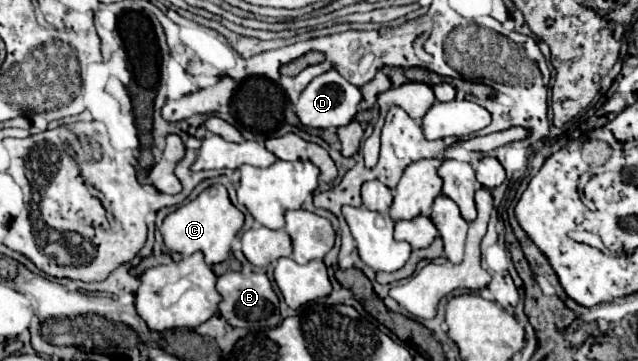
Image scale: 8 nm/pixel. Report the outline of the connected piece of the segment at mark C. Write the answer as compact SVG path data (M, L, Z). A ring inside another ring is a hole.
M211 185L209 189L201 191L197 199L181 205L177 211L169 213L163 219L161 235L169 251L177 251L181 255L191 255L195 251L203 251L205 261L209 265L221 263L227 259L231 251L231 241L243 227L243 213L231 203L227 189L223 185Z

